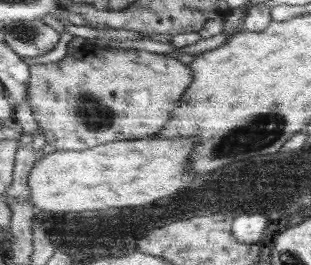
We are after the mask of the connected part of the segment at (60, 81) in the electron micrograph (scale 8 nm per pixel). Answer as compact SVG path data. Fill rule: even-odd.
M105 48L104 50L98 50L96 54L82 56L82 58L78 58L78 56L68 56L54 64L39 63L38 65L31 66L31 108L36 113L43 133L47 138L47 142L55 146L57 150L90 150L98 146L112 144L112 142L154 137L154 134L160 134L160 132L166 128L168 122L171 122L172 114L181 106L184 96L187 94L187 91L191 89L194 82L195 70L174 56L154 54L154 52L148 52L148 50L143 49Z

